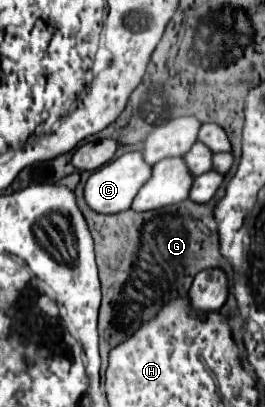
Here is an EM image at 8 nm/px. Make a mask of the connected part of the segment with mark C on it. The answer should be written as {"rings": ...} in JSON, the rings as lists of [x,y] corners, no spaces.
{"rings":[[[138,151],[124,153],[122,157],[108,161],[106,165],[102,165],[100,169],[96,169],[90,175],[90,179],[84,185],[84,199],[92,211],[102,213],[102,215],[126,211],[126,209],[130,209],[132,199],[136,197],[138,189],[148,181],[150,171],[152,171],[152,167],[148,163],[144,163],[142,153],[138,153]]]}

